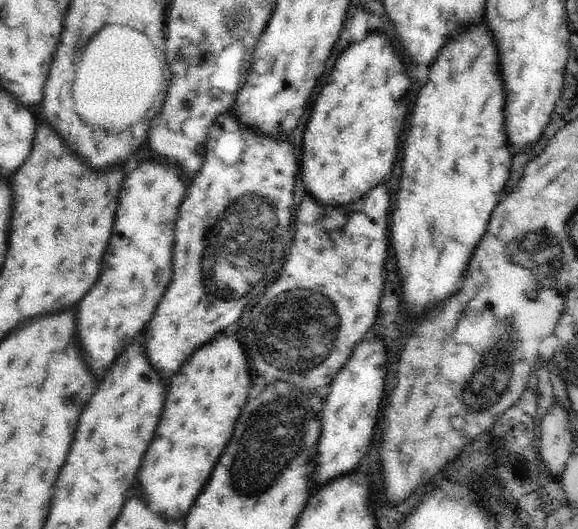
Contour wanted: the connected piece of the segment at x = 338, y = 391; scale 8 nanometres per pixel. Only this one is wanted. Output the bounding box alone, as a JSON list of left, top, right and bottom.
[316,337,388,485]

